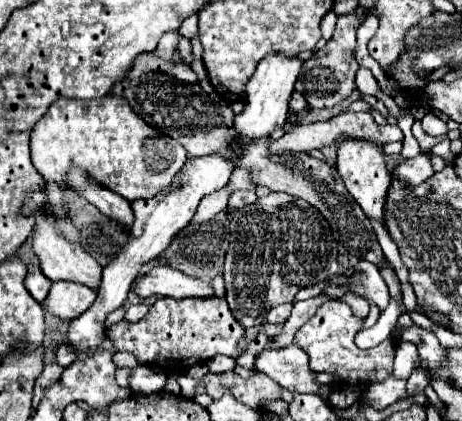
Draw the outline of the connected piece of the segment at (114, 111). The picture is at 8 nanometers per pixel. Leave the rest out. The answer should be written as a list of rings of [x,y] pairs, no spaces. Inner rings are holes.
[[[107,94],[95,100],[77,100],[77,98],[59,98],[53,102],[49,112],[35,124],[31,130],[31,160],[37,172],[47,182],[65,182],[65,174],[71,166],[85,168],[85,172],[95,178],[99,184],[115,190],[119,196],[129,202],[143,198],[149,190],[157,190],[157,186],[167,186],[173,176],[183,168],[187,160],[185,148],[173,138],[153,130],[141,116],[133,112],[123,96]]]

